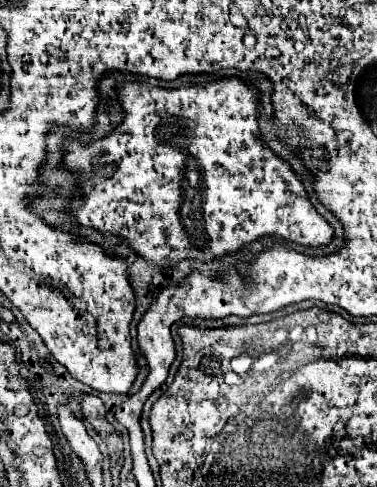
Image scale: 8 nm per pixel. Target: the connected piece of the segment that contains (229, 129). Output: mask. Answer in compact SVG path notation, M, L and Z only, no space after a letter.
M237 77L213 81L207 85L183 85L179 89L163 89L163 87L151 87L149 83L123 83L119 87L119 97L123 101L125 117L121 125L117 125L107 137L101 141L95 141L91 145L83 145L77 139L65 141L65 165L77 173L81 173L79 189L81 195L77 195L71 203L71 213L75 217L75 225L81 227L93 227L97 231L111 231L119 233L127 239L127 245L135 249L141 257L145 257L149 263L155 263L167 271L167 265L177 265L181 259L195 259L195 261L211 261L215 257L223 257L225 253L237 251L241 245L251 243L263 235L277 235L285 241L295 241L305 247L317 247L327 245L333 237L331 225L315 211L311 205L303 183L297 179L297 175L291 171L291 167L281 161L259 137L255 131L257 127L257 89L249 87Z

